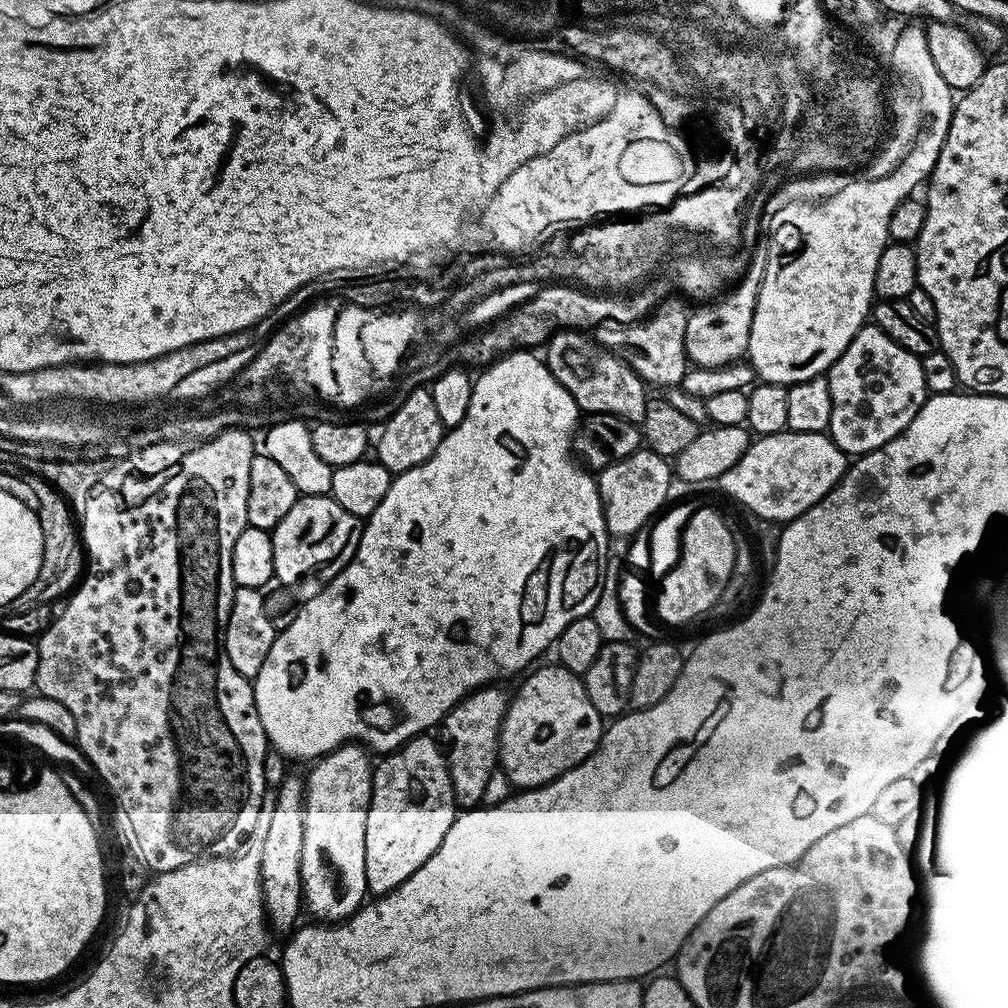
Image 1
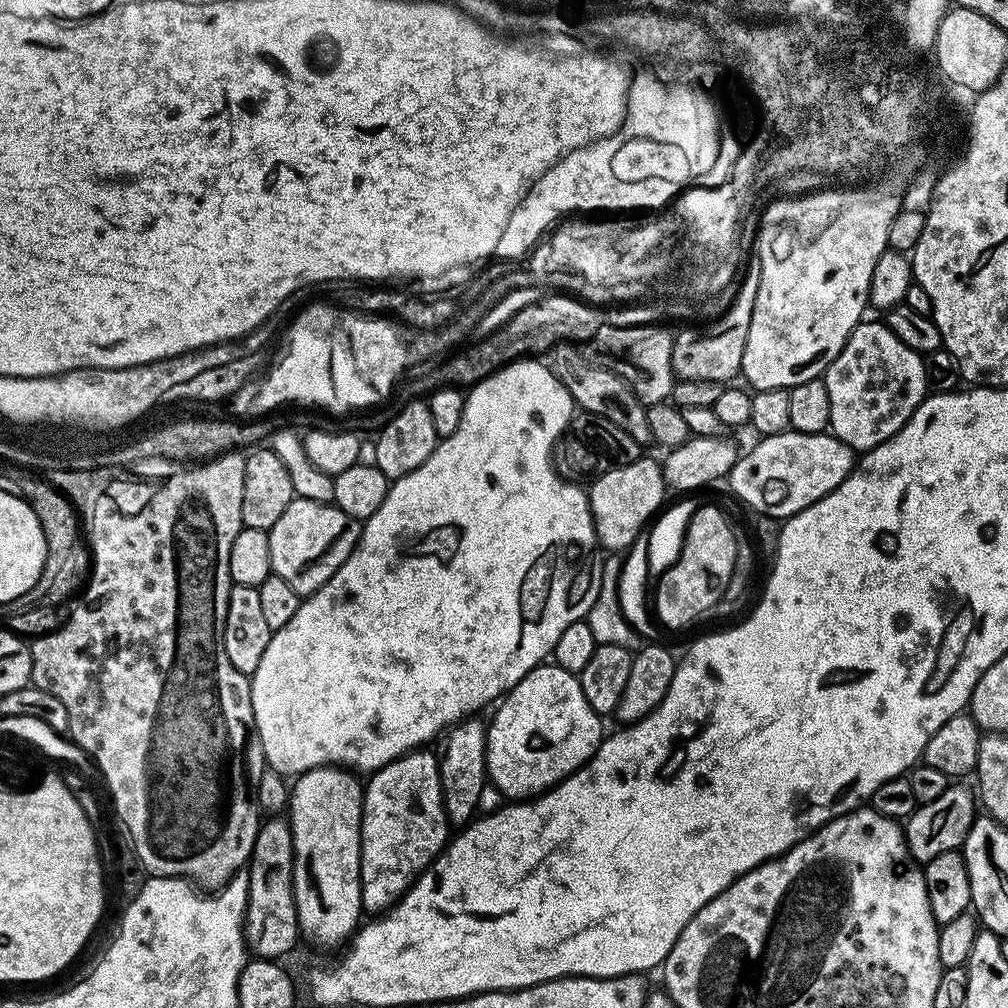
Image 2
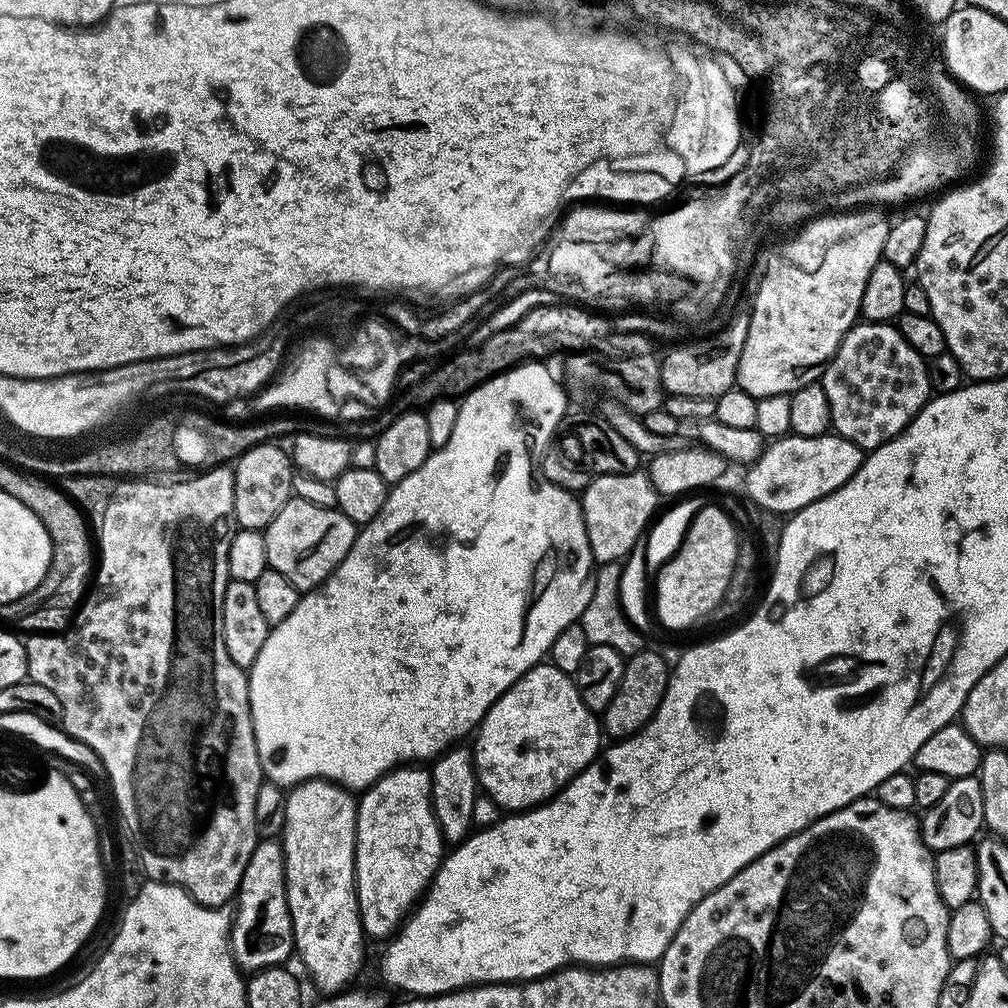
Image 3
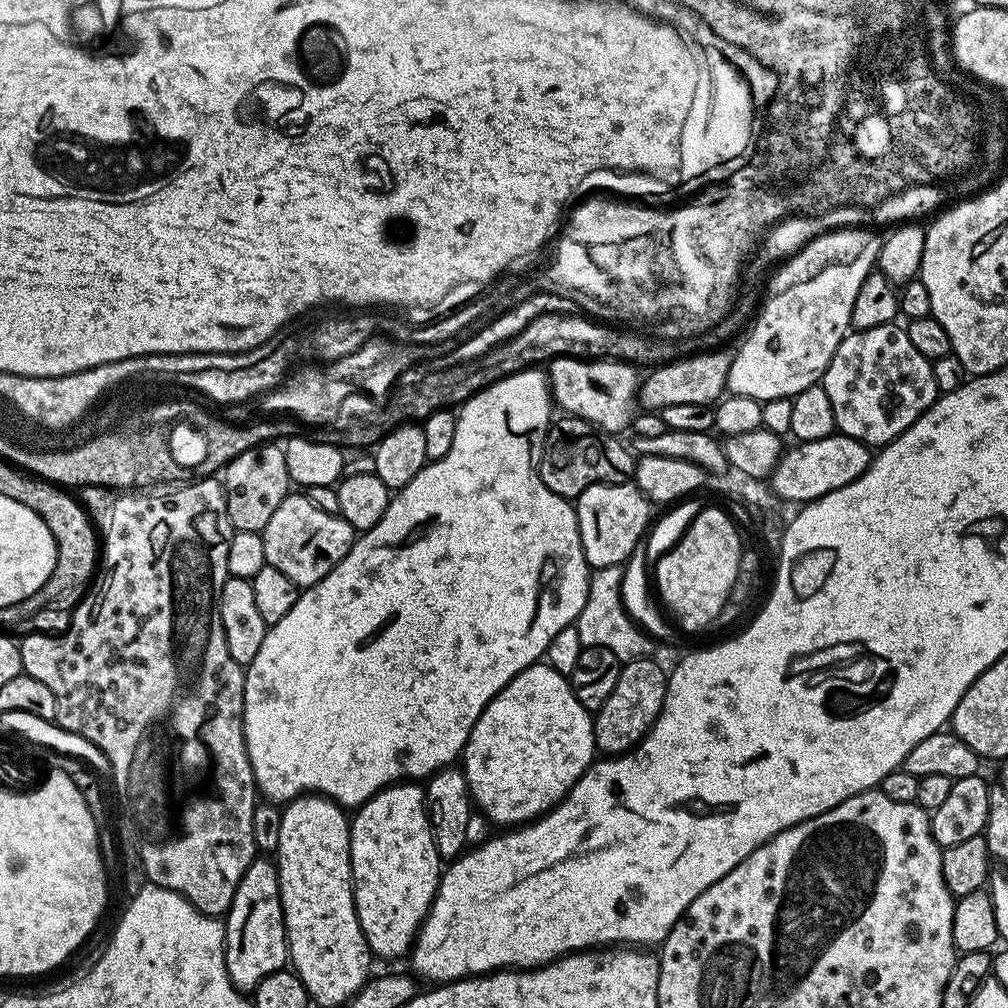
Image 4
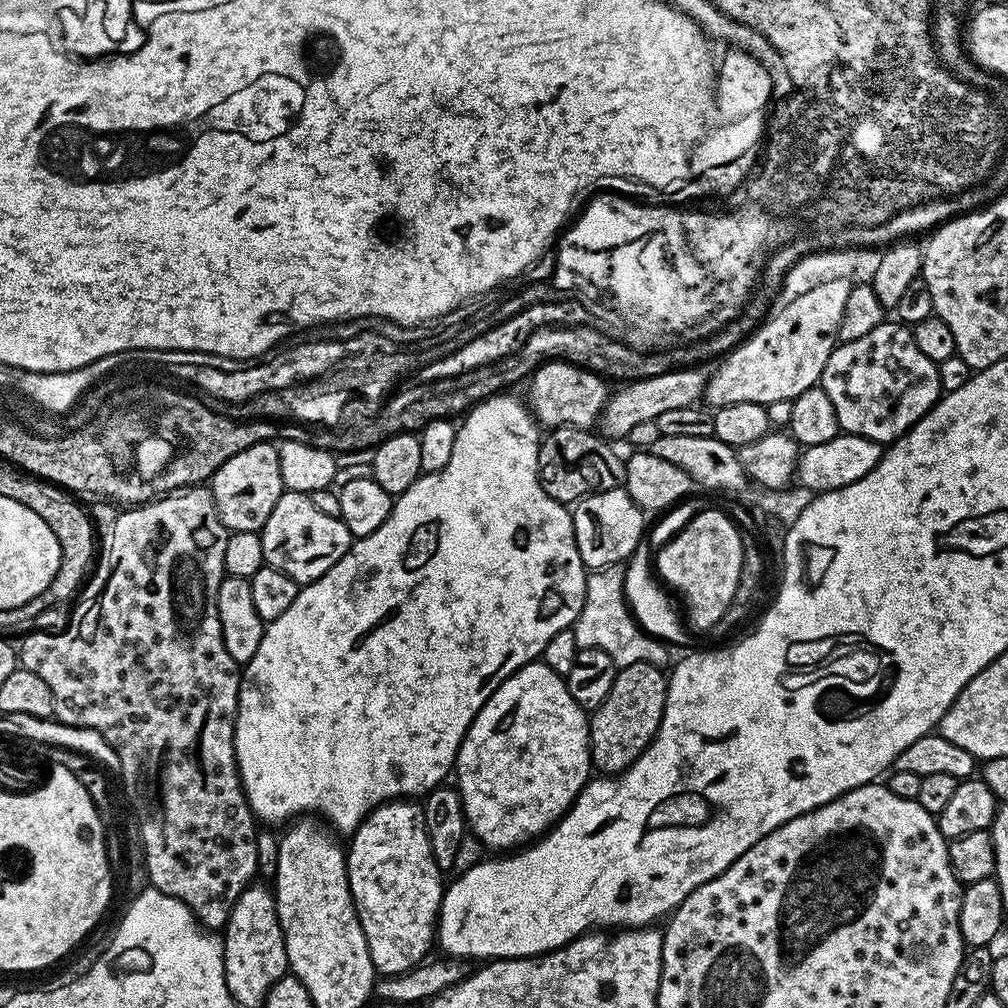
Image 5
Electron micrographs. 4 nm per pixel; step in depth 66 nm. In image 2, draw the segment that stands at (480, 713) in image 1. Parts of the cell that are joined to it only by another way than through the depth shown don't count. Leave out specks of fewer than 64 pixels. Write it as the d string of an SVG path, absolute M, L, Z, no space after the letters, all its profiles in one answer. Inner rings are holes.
M480 718L461 720L459 724L454 724L447 729L443 737L444 753L441 751L438 756L444 813L448 815L448 823L452 826L467 825L477 815L478 797L482 794L488 780L486 770L488 730L483 719L481 721L476 719Z

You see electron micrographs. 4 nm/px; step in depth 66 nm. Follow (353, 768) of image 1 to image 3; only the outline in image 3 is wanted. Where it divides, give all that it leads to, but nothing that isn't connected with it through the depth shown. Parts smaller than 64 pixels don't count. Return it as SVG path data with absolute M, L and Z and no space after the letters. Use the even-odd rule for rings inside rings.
M307 780L285 795L282 843L292 943L295 955L300 955L305 970L324 994L344 991L364 964L366 937L356 901L357 803L349 789L332 780Z

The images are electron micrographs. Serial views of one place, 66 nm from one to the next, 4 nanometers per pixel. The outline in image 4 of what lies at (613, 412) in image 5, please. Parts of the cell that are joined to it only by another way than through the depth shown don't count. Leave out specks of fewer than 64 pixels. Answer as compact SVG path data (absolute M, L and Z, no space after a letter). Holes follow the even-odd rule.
M728 350L697 352L690 356L683 356L681 360L653 367L649 371L652 373L649 376L647 373L643 377L638 397L639 403L648 410L683 404L715 405L725 395L728 387L732 357L733 353Z

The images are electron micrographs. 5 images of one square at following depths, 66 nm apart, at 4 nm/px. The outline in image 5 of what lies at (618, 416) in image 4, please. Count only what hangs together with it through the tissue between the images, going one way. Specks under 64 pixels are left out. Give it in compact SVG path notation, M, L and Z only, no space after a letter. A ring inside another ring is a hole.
M552 360L549 364L542 365L537 372L532 373L526 384L527 388L526 403L537 425L548 430L562 428L566 424L575 428L591 429L599 421L600 414L604 410L604 403L608 401L610 395L610 384L604 377L585 368L568 364L565 360Z

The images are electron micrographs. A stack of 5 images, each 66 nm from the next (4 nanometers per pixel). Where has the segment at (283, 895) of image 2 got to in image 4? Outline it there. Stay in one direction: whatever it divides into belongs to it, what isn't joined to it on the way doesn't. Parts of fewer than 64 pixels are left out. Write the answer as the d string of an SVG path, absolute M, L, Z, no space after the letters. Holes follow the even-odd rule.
M275 859L252 860L246 874L242 874L242 882L238 882L238 890L234 890L234 902L224 920L224 957L230 982L245 994L255 990L262 978L281 971L289 963Z

